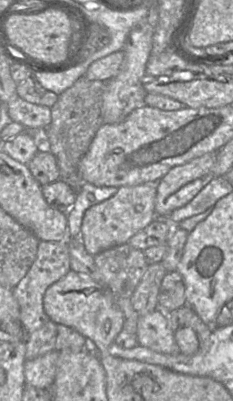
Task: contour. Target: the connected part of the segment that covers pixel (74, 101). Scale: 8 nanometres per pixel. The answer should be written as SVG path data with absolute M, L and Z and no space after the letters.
M85 76L79 78L70 88L58 95L57 102L51 107L51 123L46 128L47 149L55 156L59 167L59 179L79 190L84 180L80 176L80 161L87 153L96 132L103 124L102 118L102 96L105 83L100 80L89 80Z

